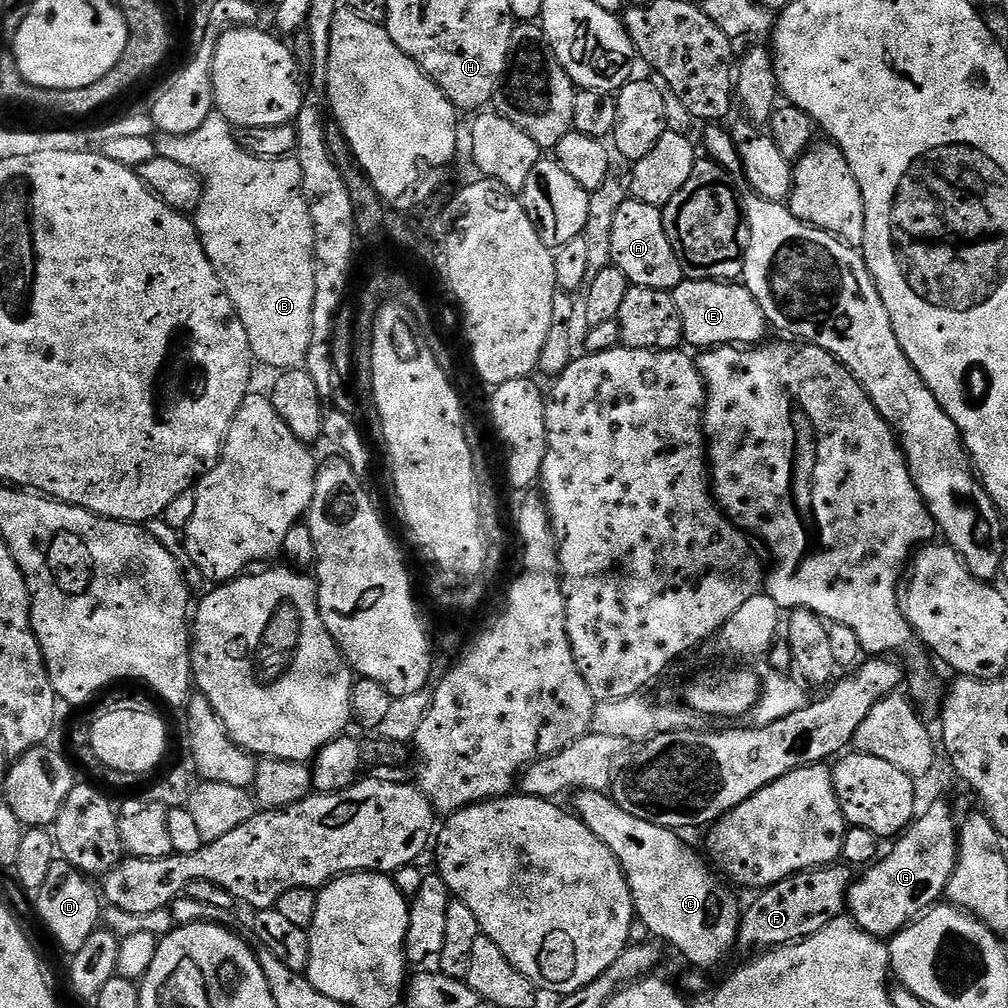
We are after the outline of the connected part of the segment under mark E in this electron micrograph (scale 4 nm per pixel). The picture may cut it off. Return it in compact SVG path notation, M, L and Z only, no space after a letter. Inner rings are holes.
M686 278L674 290L674 295L678 302L678 314L682 314L684 339L689 345L692 343L696 350L756 346L765 339L764 331L769 331L770 325L764 319L758 302L743 283Z

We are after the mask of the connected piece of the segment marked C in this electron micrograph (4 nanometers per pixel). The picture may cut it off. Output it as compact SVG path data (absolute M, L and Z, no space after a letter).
M580 792L577 797L575 815L591 830L594 838L598 838L612 851L622 866L624 877L630 886L632 905L636 907L635 919L644 923L645 930L652 935L649 937L677 948L692 963L693 969L709 970L708 968L718 967L727 958L728 951L731 953L735 949L740 933L742 904L736 901L735 894L731 892L733 889L713 871L703 855L700 857L680 837L683 835L679 831L654 826L654 822L626 814L626 810L622 810L622 806L618 806L608 792Z

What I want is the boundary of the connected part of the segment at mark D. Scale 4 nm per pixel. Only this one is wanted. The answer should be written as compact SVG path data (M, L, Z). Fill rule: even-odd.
M56 858L50 866L46 882L35 893L36 908L40 911L40 920L48 927L48 932L68 951L75 954L86 946L86 938L94 934L102 920L102 896L91 879L69 864L63 858Z

